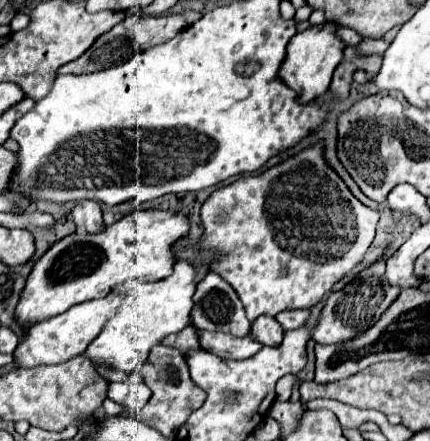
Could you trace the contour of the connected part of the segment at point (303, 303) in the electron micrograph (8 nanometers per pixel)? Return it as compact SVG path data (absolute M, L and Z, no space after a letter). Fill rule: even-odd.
M315 145L261 175L247 175L221 187L203 203L201 219L205 225L201 245L223 253L211 269L237 291L247 319L255 321L261 315L273 317L287 309L309 309L329 295L331 287L367 253L379 213L349 193L339 175L323 161L323 147Z

